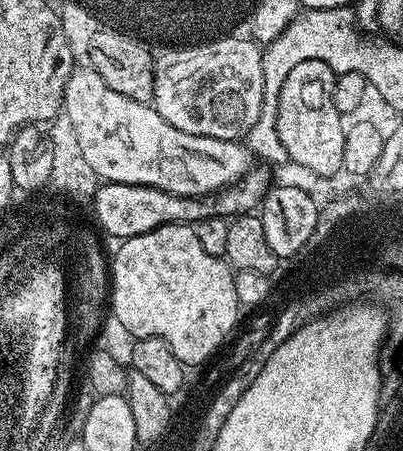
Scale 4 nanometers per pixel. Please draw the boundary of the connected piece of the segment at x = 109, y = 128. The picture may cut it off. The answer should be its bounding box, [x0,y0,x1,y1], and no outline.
[62,69,252,198]

